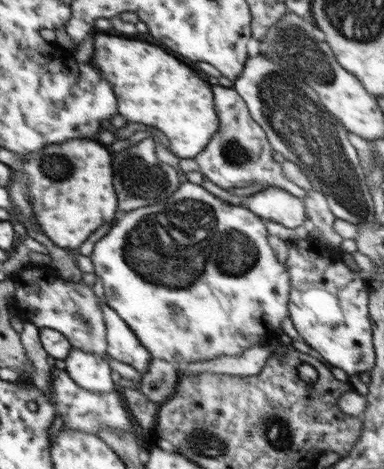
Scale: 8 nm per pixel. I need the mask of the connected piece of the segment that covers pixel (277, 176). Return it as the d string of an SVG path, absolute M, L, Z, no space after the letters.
M225 89L225 93L215 95L215 111L219 117L219 127L209 145L194 157L204 177L223 189L245 187L250 183L262 183L265 188L278 187L299 198L305 198L306 190L286 179L282 165L273 158L265 130L251 117L245 101L236 89Z

